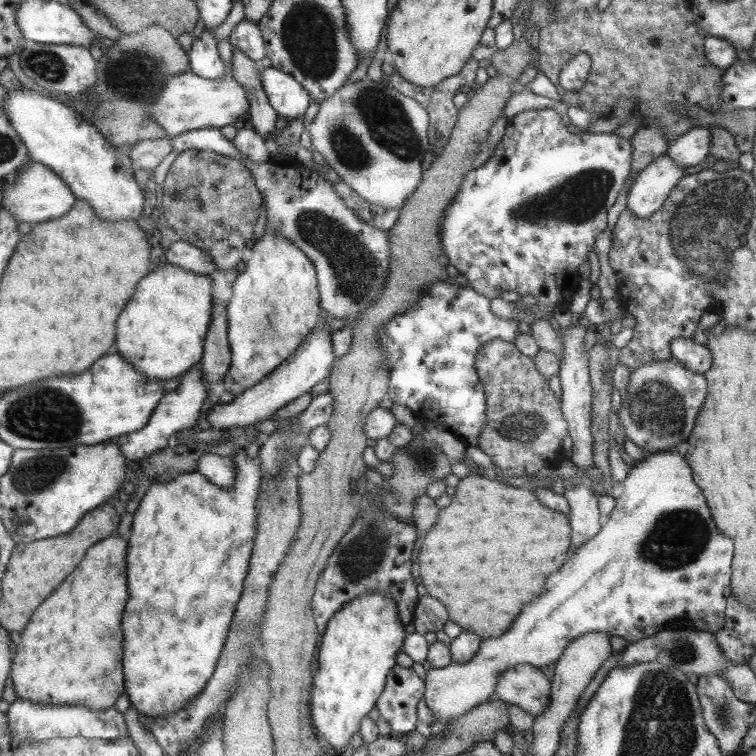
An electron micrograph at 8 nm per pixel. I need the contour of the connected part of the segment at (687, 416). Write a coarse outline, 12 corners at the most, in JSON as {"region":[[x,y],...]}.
{"region":[[672,356],[629,374],[616,413],[645,455],[686,442],[704,374]]}

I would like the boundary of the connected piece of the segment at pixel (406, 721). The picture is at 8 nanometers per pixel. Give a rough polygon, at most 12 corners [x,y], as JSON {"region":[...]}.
{"region":[[392,666],[376,700],[392,734],[415,728],[423,680]]}

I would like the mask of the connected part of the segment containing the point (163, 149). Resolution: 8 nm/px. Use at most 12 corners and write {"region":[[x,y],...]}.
{"region":[[167,136],[127,150],[133,164],[153,170],[171,151]]}

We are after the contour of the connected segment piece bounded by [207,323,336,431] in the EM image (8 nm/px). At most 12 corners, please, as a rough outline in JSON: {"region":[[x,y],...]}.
{"region":[[329,325],[264,381],[213,401],[210,428],[256,425],[316,384],[335,360]]}

